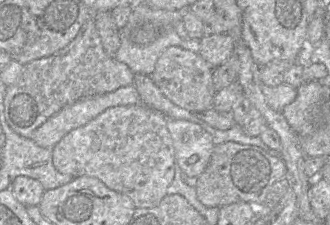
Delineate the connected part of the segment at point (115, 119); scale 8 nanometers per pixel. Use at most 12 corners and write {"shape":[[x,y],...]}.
{"shape":[[106,109],[52,149],[53,165],[152,208],[176,163],[167,116]]}

